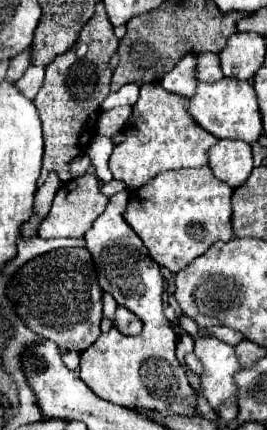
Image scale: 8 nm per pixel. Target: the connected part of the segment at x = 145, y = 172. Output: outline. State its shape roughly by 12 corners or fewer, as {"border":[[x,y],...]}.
{"border":[[141,86],[109,158],[129,190],[207,164],[187,98]]}

